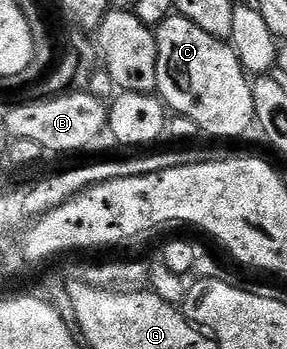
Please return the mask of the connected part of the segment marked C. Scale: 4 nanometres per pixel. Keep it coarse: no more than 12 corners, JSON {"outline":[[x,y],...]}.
{"outline":[[170,16],[155,30],[157,94],[204,135],[255,113],[224,39]]}

